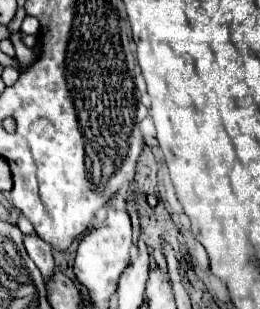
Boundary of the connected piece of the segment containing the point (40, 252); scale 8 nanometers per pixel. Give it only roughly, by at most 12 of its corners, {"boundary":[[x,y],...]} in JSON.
{"boundary":[[36,234],[24,236],[28,256],[42,276],[54,272],[52,248]]}

